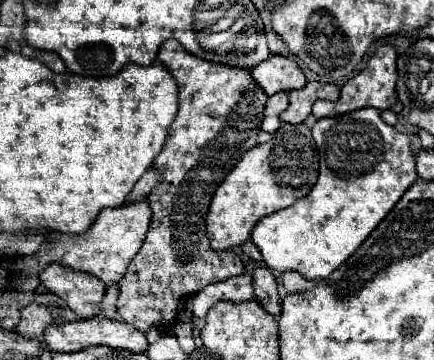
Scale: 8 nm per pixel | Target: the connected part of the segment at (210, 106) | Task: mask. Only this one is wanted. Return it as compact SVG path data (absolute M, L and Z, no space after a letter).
M166 40L160 46L158 60L172 70L178 82L178 116L168 128L162 152L154 160L154 168L162 172L162 184L148 194L154 212L150 230L140 252L130 262L124 280L120 280L118 298L120 318L142 332L152 324L166 326L174 322L182 296L244 272L238 254L210 248L204 216L218 184L244 152L258 144L256 138L268 100L268 94L254 82L250 68L196 58L178 40Z

